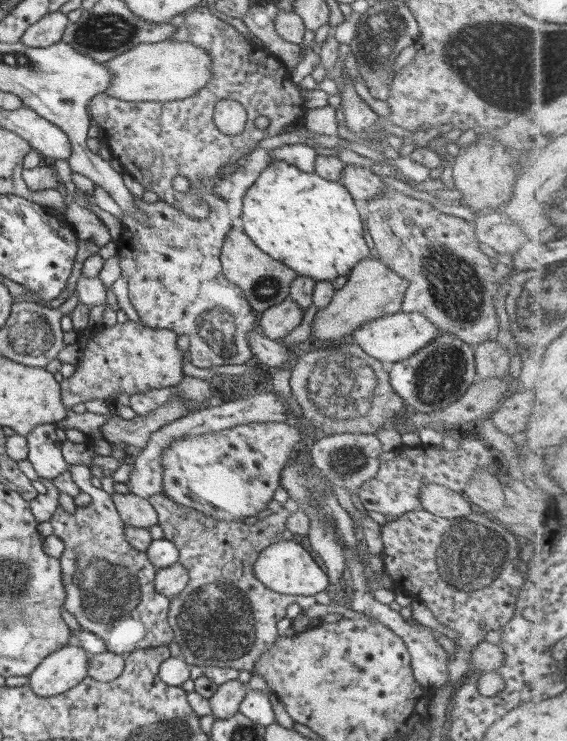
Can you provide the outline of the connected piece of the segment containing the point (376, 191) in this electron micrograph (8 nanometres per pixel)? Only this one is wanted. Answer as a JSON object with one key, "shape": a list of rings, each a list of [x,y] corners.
{"shape":[[[343,164],[341,184],[355,200],[375,200],[385,190],[385,184],[379,176],[354,164]]]}

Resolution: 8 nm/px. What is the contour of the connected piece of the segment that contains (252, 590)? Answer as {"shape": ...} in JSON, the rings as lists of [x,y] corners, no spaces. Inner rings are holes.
{"shape":[[[162,494],[149,496],[146,500],[154,508],[157,516],[156,524],[163,532],[162,538],[169,540],[177,548],[178,563],[188,574],[185,588],[170,598],[166,615],[166,622],[172,629],[173,641],[179,646],[180,658],[190,666],[235,668],[235,670],[247,670],[252,674],[255,660],[260,658],[265,650],[269,650],[275,638],[279,636],[276,623],[285,618],[289,595],[281,596],[269,590],[253,576],[251,568],[257,556],[267,546],[282,540],[281,532],[286,529],[286,521],[290,513],[282,507],[277,513],[267,516],[261,522],[247,526],[241,521],[217,521],[190,508],[177,507]]]}

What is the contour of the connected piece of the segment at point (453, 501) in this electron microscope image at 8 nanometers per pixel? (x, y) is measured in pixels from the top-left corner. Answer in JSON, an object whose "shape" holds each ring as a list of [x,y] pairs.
{"shape":[[[439,484],[419,486],[418,502],[420,509],[437,517],[468,516],[472,512],[461,494]]]}

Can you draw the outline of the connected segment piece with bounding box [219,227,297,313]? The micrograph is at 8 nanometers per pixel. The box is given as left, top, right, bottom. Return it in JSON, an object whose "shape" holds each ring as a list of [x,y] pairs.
{"shape":[[[232,227],[222,240],[219,260],[223,276],[241,290],[252,310],[259,313],[288,297],[290,283],[297,276],[290,268],[257,250],[249,237]]]}

